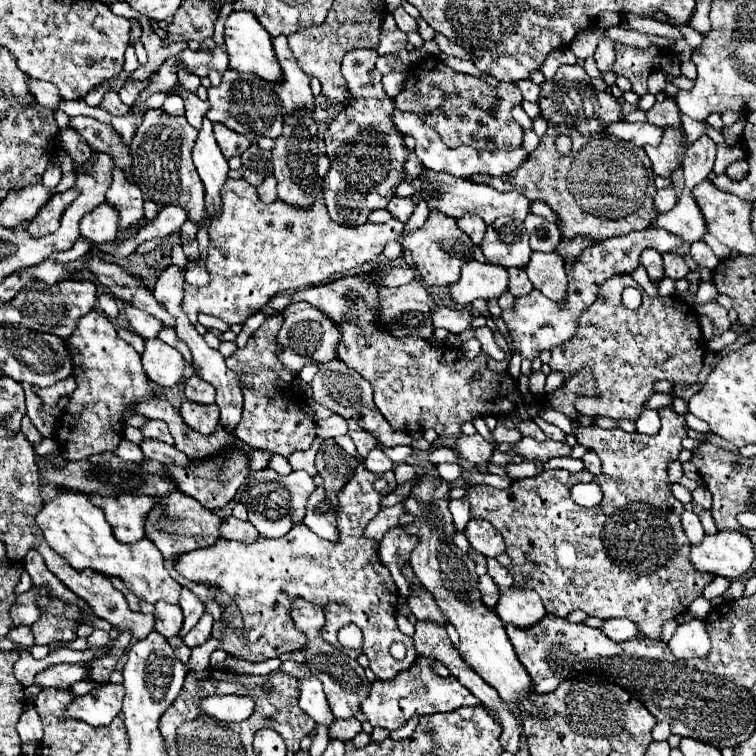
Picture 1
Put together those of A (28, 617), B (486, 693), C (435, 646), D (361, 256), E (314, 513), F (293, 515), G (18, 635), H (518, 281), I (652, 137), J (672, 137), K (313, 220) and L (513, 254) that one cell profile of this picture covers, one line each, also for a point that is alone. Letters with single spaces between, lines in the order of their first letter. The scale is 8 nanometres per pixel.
A
B C
D K
E
F
G
H
I
J
L

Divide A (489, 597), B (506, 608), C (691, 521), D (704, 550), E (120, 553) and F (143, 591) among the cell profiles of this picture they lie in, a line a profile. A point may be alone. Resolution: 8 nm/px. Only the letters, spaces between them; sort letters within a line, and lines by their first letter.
A
B
C
D
E F

